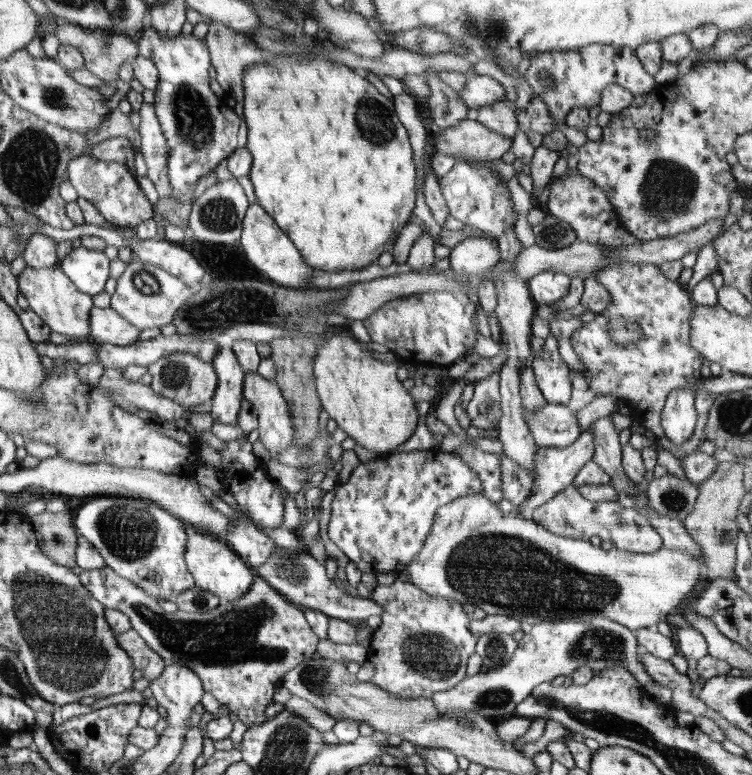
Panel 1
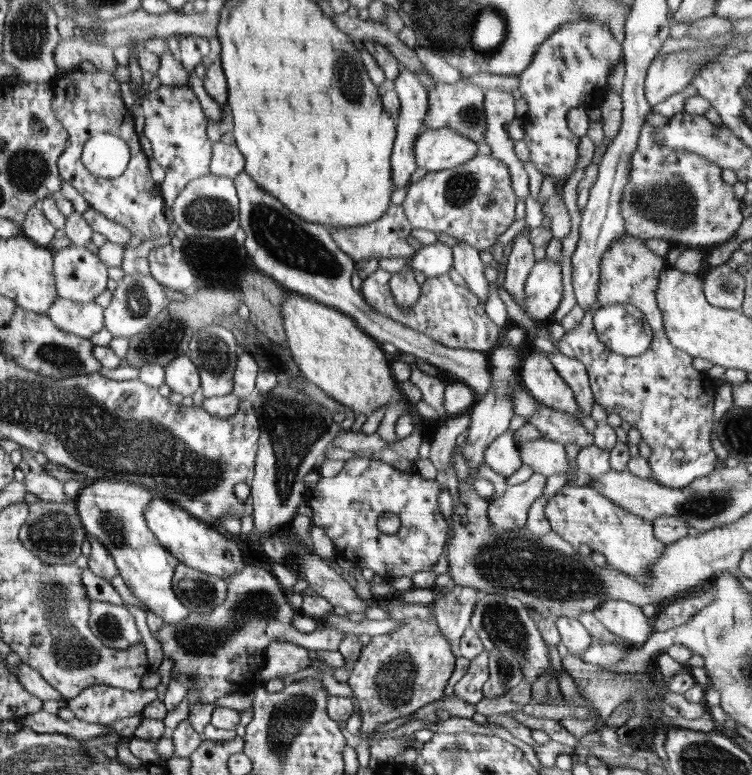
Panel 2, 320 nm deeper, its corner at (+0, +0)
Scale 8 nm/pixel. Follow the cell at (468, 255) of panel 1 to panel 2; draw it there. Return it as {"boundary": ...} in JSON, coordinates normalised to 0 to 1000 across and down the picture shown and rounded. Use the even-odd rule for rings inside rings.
{"boundary":[[[586,312],[563,316],[547,329],[547,351],[560,351],[566,359],[585,357],[602,347],[602,323]]]}

